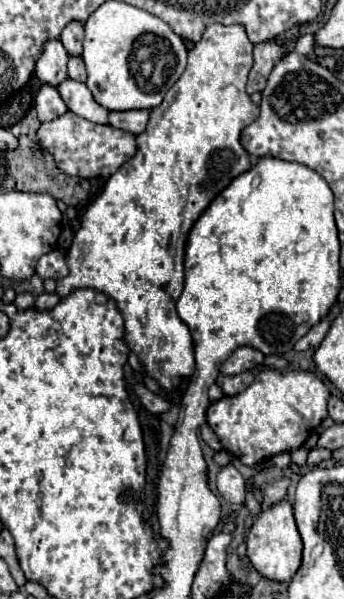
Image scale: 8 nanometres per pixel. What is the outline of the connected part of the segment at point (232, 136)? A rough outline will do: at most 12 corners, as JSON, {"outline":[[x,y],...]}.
{"outline":[[212,24],[56,282],[174,390],[188,232],[252,166],[252,42]]}

